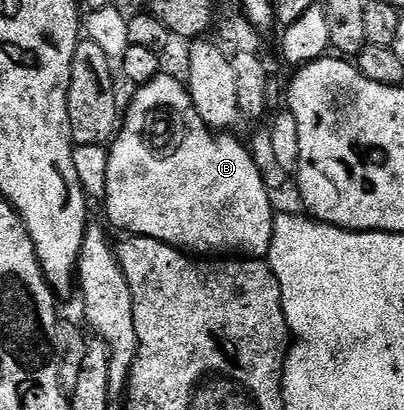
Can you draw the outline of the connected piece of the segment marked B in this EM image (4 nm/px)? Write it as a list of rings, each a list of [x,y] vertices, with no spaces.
[[[168,72],[160,73],[154,80],[150,80],[144,86],[135,91],[132,103],[126,106],[122,114],[122,125],[118,133],[113,137],[108,151],[108,168],[106,178],[106,192],[102,199],[104,210],[108,213],[108,218],[123,233],[137,238],[153,238],[159,242],[166,243],[167,246],[175,246],[177,250],[191,252],[196,256],[239,256],[241,258],[267,259],[268,249],[272,243],[272,233],[274,232],[274,209],[272,210],[273,195],[266,188],[262,180],[262,172],[258,172],[258,164],[254,164],[252,153],[248,151],[247,145],[243,141],[231,138],[231,133],[217,132],[205,124],[202,116],[194,108],[192,98],[188,95],[187,85],[180,82],[174,75]]]

